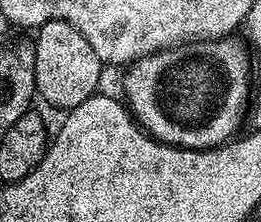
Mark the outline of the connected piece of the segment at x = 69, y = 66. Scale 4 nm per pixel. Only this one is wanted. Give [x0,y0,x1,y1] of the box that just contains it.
[35,19,104,111]

